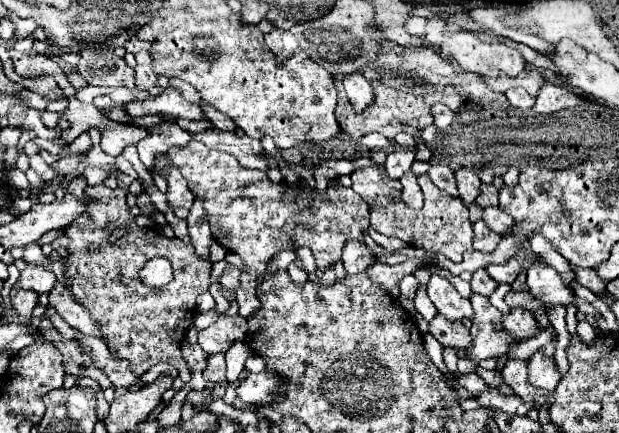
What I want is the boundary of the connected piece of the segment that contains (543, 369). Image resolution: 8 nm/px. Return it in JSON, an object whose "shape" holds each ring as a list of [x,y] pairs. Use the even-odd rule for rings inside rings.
{"shape":[[[535,353],[529,359],[529,383],[537,389],[545,389],[545,391],[553,391],[561,379],[561,373],[555,367],[553,357],[547,357],[543,353]]]}

